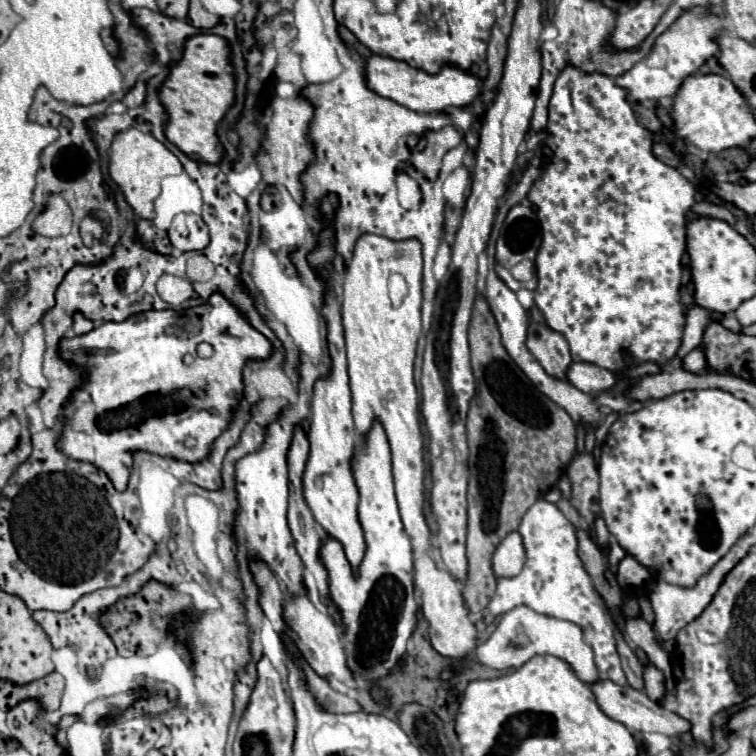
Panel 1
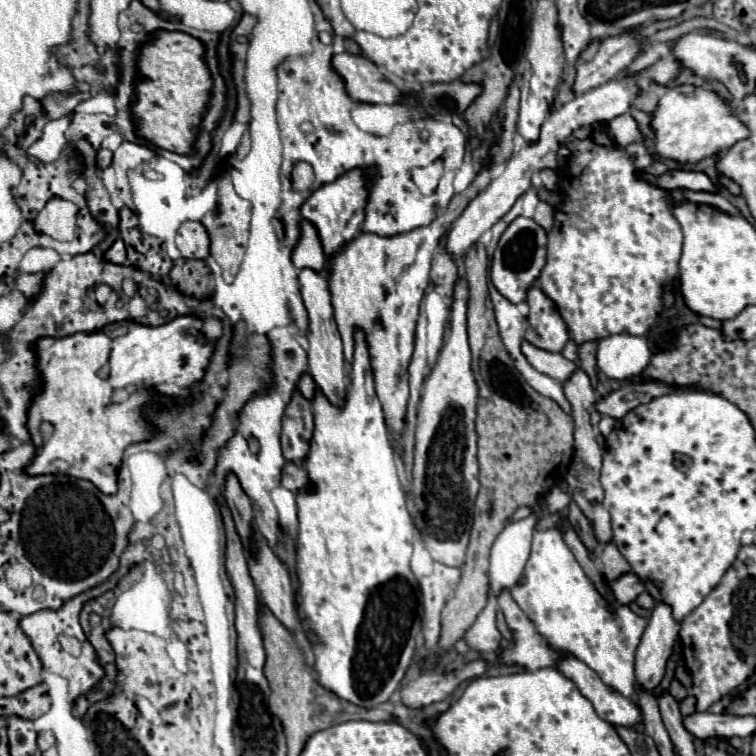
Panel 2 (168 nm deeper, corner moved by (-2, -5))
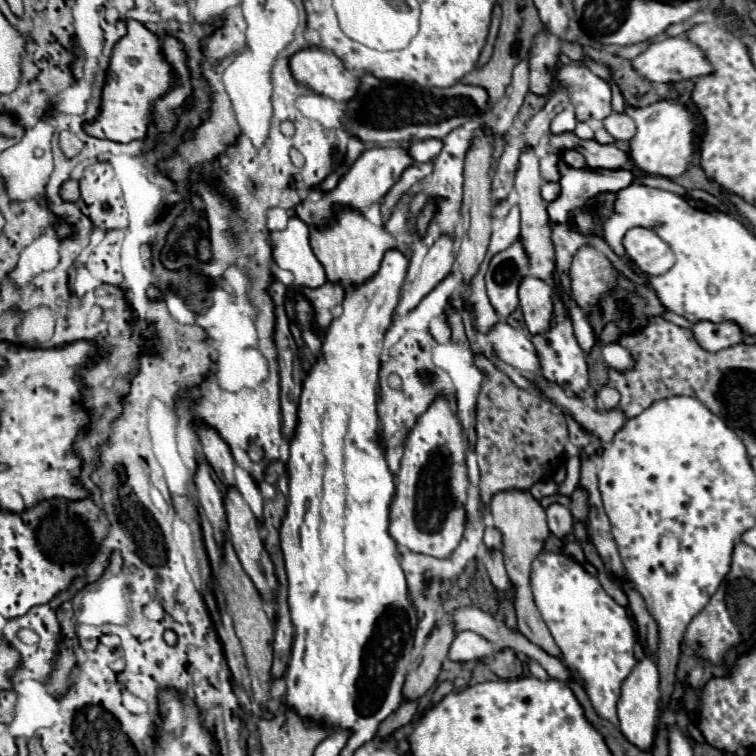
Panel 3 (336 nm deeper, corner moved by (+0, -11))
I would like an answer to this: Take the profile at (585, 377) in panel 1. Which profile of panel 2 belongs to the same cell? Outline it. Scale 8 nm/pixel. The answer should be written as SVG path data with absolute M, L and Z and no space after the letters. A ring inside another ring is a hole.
M522 340L522 354L530 362L530 366L534 366L538 372L550 374L550 378L560 380L560 382L570 378L570 374L578 368L576 362L566 360L560 352L550 354L548 350L538 350L536 346L530 346L530 342L526 340Z

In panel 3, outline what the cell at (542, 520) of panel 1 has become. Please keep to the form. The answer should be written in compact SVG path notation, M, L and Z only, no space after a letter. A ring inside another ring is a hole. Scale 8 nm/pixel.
M540 552L532 562L530 582L534 602L544 616L562 658L584 680L584 690L598 716L618 726L616 704L620 700L620 686L636 664L632 652L632 622L626 608L618 606L602 590L596 576L590 576L576 560L564 554Z

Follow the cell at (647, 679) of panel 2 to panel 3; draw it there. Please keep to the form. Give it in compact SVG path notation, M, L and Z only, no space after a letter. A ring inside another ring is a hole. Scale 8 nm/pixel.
M646 654L630 672L628 680L624 680L620 704L618 704L618 720L620 730L632 744L638 748L650 748L656 734L656 716L658 716L658 700L660 700L660 672L656 660Z

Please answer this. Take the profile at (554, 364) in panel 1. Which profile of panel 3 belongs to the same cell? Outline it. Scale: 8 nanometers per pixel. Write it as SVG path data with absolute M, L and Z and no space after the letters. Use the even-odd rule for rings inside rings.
M528 276L522 280L520 290L520 308L526 320L530 334L544 334L550 330L554 318L554 290L540 278Z

